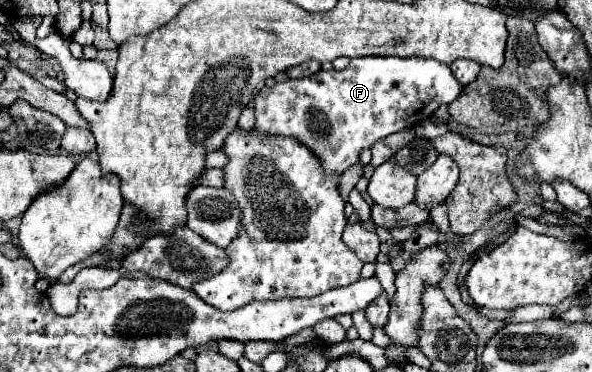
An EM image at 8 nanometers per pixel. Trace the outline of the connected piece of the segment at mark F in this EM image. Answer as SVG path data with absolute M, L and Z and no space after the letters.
M368 56L356 58L344 70L320 70L308 78L300 80L286 80L278 82L272 88L262 88L254 98L254 112L256 112L256 130L264 134L280 134L292 136L318 154L322 166L330 174L342 174L352 164L358 162L358 154L364 148L370 148L374 142L400 132L404 128L412 128L418 122L430 118L438 106L450 104L462 86L452 76L450 68L438 60L426 60L418 56L410 58L396 58L396 56Z

